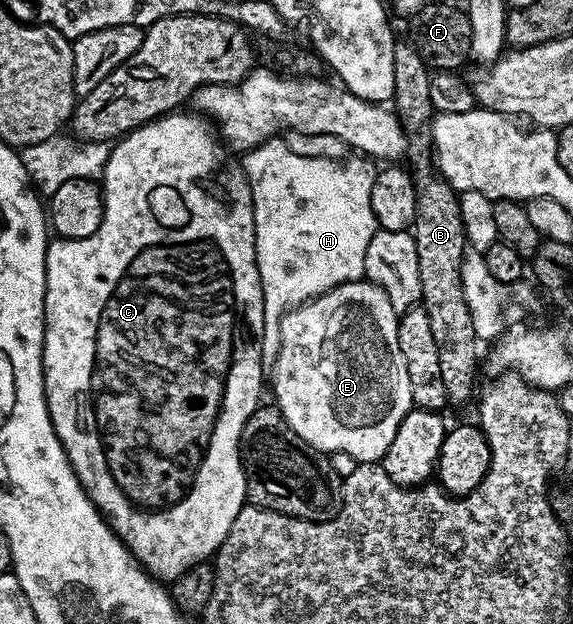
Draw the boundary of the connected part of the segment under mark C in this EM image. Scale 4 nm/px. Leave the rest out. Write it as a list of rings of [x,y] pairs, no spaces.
[[[170,112],[152,122],[146,122],[138,130],[132,130],[112,143],[109,159],[105,165],[103,175],[103,197],[105,199],[105,215],[99,224],[99,228],[91,236],[86,238],[58,238],[54,237],[45,248],[45,343],[43,344],[43,356],[41,363],[45,369],[45,399],[49,415],[53,421],[55,432],[63,444],[63,448],[69,457],[71,468],[79,480],[79,484],[87,492],[87,496],[97,505],[97,511],[105,515],[105,521],[110,528],[121,537],[121,542],[137,557],[137,563],[147,573],[165,584],[172,584],[176,578],[183,576],[187,568],[195,564],[212,559],[217,549],[227,540],[227,532],[231,532],[231,524],[235,516],[247,504],[245,492],[245,469],[241,466],[241,433],[243,424],[255,413],[261,398],[261,341],[265,331],[265,313],[263,312],[263,288],[259,280],[259,268],[257,267],[257,253],[255,252],[255,220],[253,219],[253,201],[251,200],[251,188],[245,175],[244,165],[237,162],[232,153],[227,149],[224,142],[216,133],[209,131],[210,123],[204,117],[196,113],[181,114],[185,112]]]

